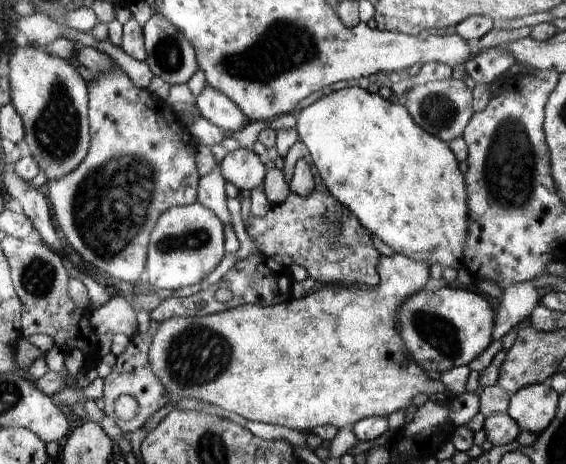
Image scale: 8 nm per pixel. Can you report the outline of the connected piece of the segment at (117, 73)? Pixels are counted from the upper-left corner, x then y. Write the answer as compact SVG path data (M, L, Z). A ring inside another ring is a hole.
M116 62L109 72L93 74L93 81L87 82L90 126L87 156L67 176L47 182L47 200L63 232L61 237L83 260L113 278L137 284L146 270L147 245L159 215L173 206L197 203L200 179L195 162L197 142L168 101L153 96L147 88L137 87Z

